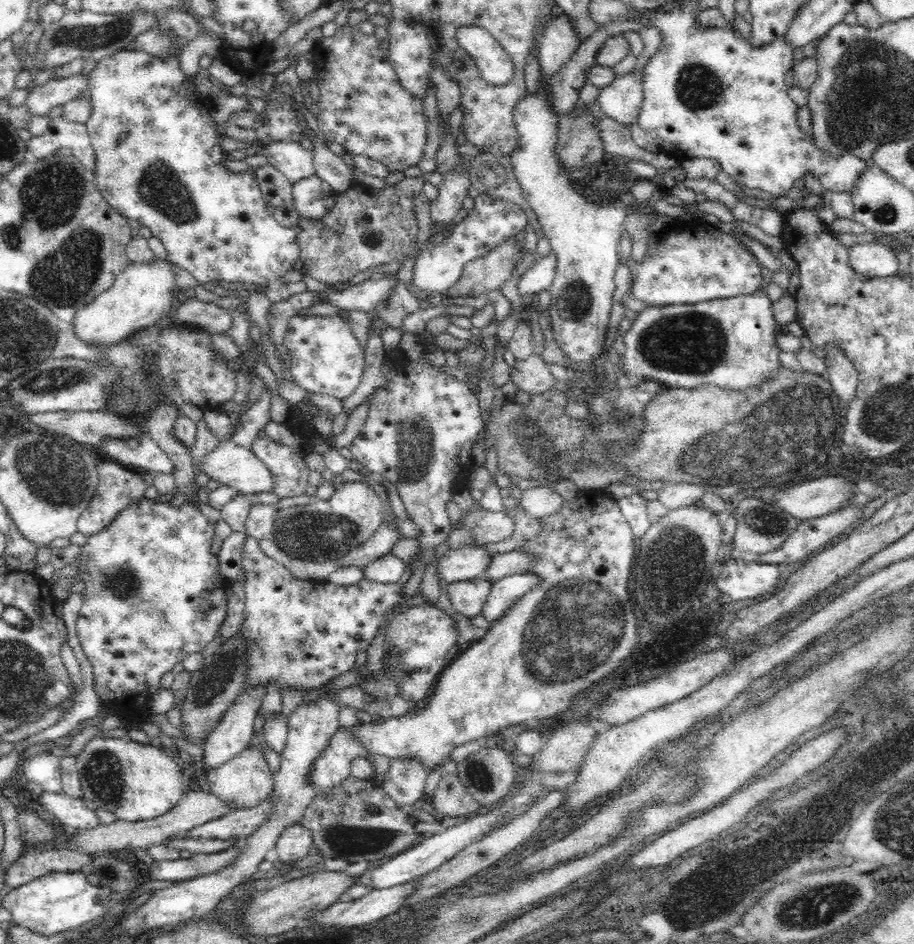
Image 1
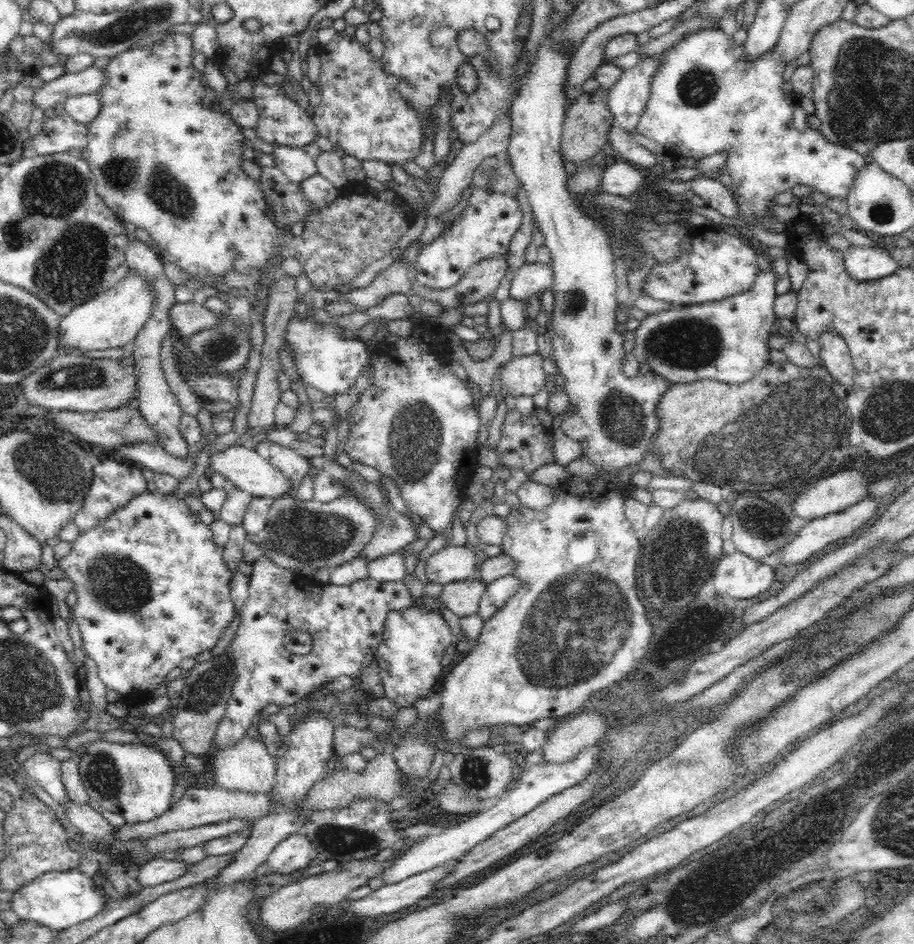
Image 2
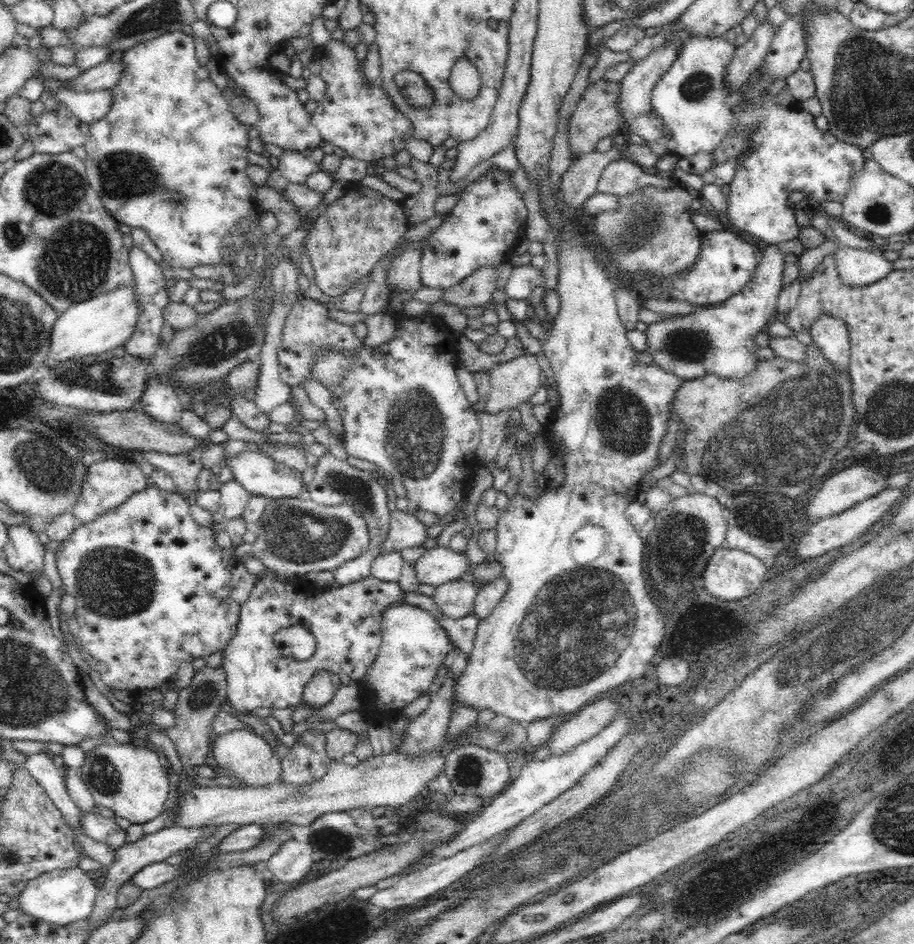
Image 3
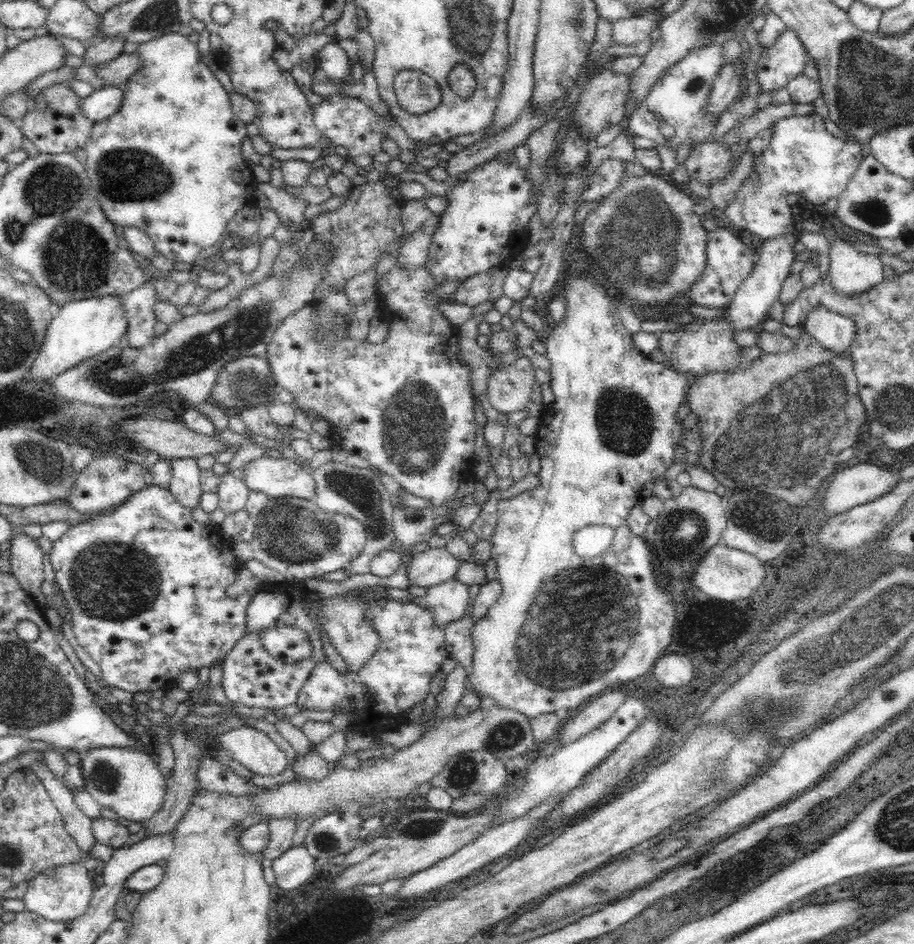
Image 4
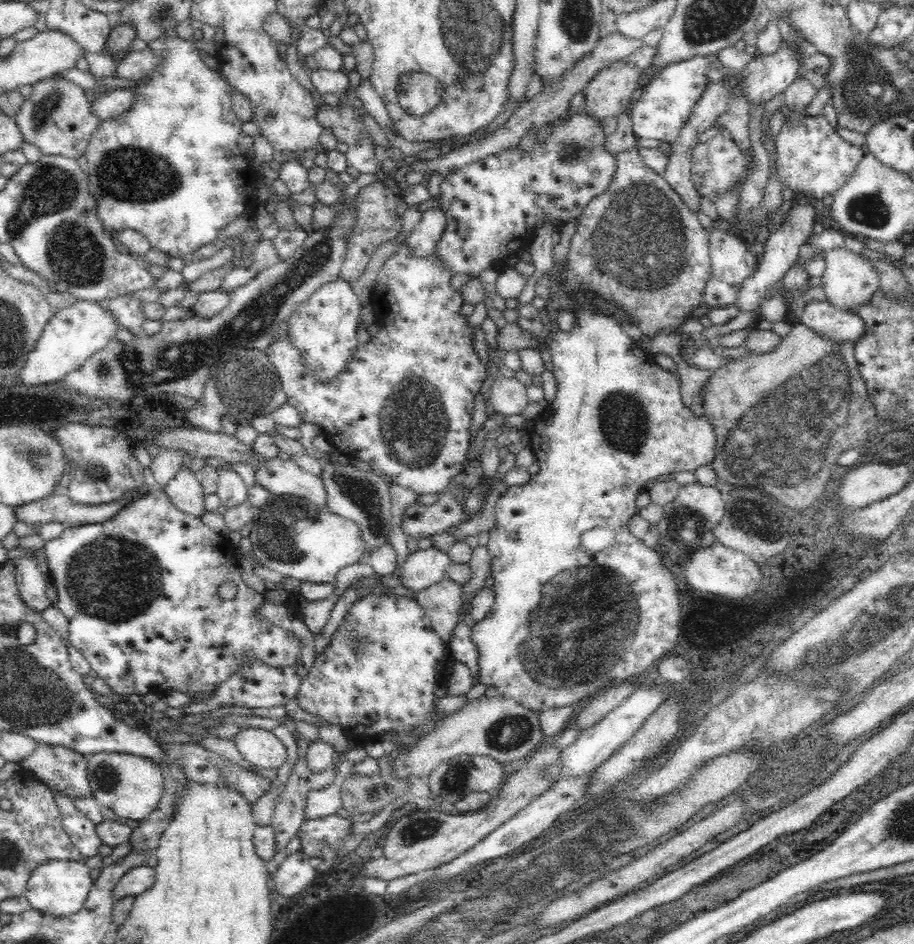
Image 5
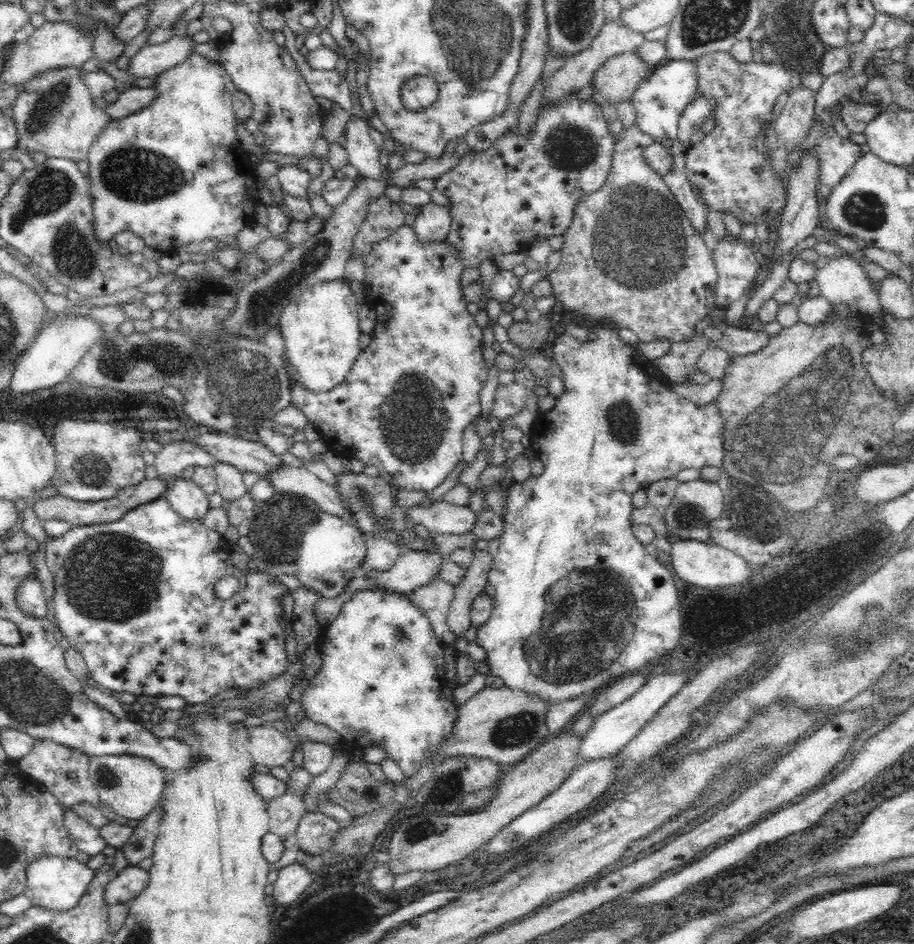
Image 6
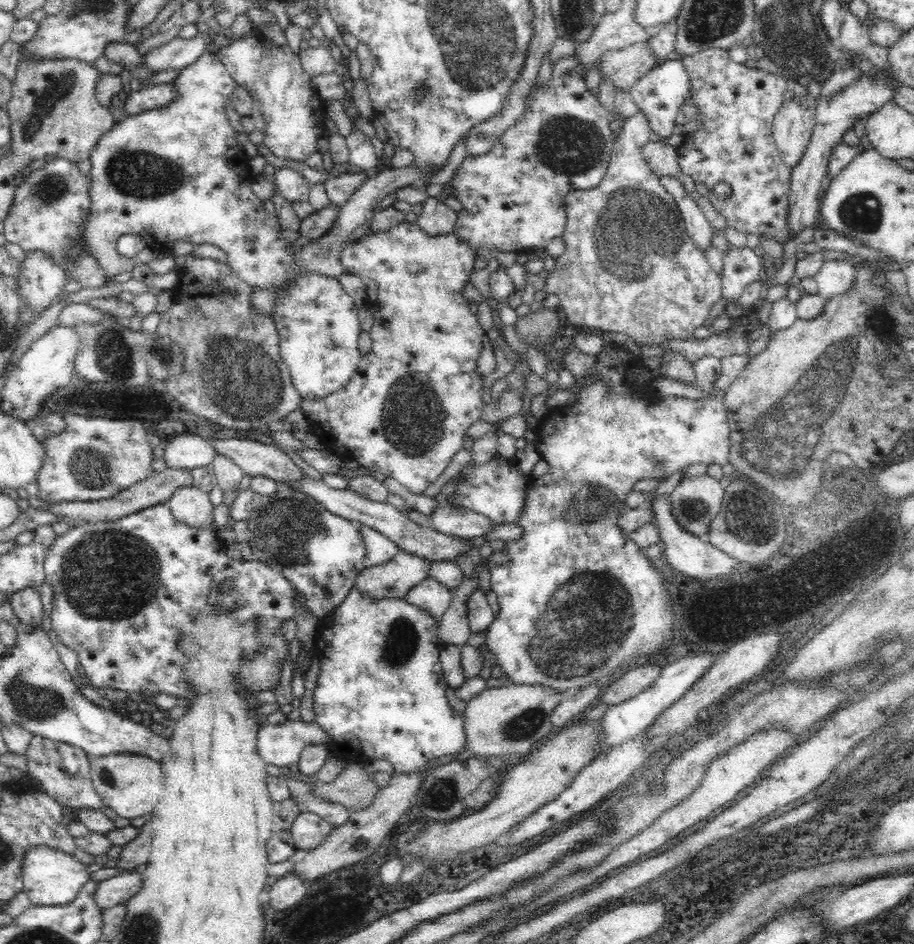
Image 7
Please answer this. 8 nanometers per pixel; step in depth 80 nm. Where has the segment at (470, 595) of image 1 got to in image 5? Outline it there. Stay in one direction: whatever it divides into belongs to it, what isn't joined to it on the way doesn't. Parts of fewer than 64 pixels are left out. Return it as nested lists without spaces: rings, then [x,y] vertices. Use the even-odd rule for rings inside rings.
[[[448,577],[415,594],[415,599],[423,608],[424,614],[432,621],[436,634],[448,643],[452,630],[460,622],[463,605],[463,585]]]

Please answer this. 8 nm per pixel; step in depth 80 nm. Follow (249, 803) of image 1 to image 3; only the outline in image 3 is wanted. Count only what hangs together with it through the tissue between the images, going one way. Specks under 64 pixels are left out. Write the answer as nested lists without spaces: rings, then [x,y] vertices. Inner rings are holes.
[[[233,730],[226,731],[224,734],[217,735],[212,740],[212,749],[210,750],[210,762],[213,767],[220,766],[223,770],[221,777],[227,777],[231,782],[238,781],[239,786],[242,787],[265,787],[279,782],[280,776],[280,757],[274,754],[270,749],[271,747],[256,733],[249,732],[248,730]]]

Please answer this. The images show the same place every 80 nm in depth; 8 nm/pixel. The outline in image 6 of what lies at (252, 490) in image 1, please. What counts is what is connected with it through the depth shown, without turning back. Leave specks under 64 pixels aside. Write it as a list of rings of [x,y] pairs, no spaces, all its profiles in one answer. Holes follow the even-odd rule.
[[[282,466],[262,479],[271,482],[276,493],[294,493],[313,500],[324,512],[351,520],[350,511],[342,505],[338,491],[308,472],[304,467]]]

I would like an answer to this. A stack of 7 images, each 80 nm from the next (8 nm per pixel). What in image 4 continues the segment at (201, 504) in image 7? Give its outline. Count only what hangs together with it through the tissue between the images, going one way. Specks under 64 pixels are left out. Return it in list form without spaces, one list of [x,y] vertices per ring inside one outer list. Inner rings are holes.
[[[166,458],[171,465],[173,477],[172,493],[186,508],[198,506],[203,493],[200,481],[200,467],[196,458]]]

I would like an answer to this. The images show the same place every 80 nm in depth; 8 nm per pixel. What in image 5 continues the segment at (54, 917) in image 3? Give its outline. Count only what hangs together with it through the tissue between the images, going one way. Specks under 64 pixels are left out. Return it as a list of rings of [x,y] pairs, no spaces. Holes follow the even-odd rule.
[[[51,860],[41,865],[32,872],[24,894],[30,908],[55,917],[78,912],[92,889],[95,873],[77,860]]]

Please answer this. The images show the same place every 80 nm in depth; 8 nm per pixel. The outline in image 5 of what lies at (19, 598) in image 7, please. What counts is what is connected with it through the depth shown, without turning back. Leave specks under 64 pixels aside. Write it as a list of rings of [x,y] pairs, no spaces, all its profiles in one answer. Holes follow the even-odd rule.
[[[28,548],[15,549],[12,561],[14,561],[15,581],[20,591],[22,600],[38,613],[44,612],[54,603],[48,599],[44,593],[46,576],[38,565],[38,556],[36,551],[30,551]]]

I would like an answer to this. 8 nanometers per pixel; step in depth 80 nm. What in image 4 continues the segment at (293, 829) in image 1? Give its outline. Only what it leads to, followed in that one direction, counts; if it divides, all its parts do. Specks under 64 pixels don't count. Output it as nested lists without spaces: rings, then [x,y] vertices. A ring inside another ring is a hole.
[[[304,843],[298,846],[293,845],[282,856],[278,856],[271,862],[274,875],[276,875],[276,884],[282,890],[294,890],[306,884],[314,874],[315,862],[317,860],[308,853]]]

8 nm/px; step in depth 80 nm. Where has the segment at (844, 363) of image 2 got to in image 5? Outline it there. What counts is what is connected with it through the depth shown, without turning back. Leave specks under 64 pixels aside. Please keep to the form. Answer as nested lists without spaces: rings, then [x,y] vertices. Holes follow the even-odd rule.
[[[829,301],[809,302],[799,322],[835,344],[856,342],[865,332],[864,321],[856,313],[835,307]]]

